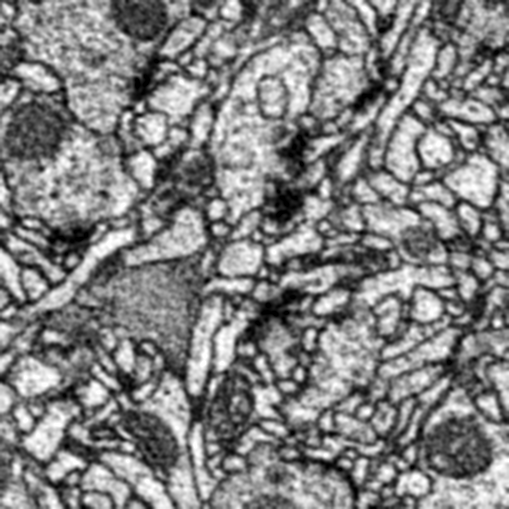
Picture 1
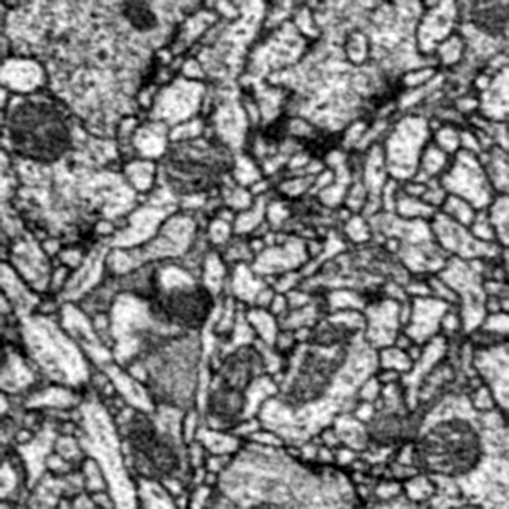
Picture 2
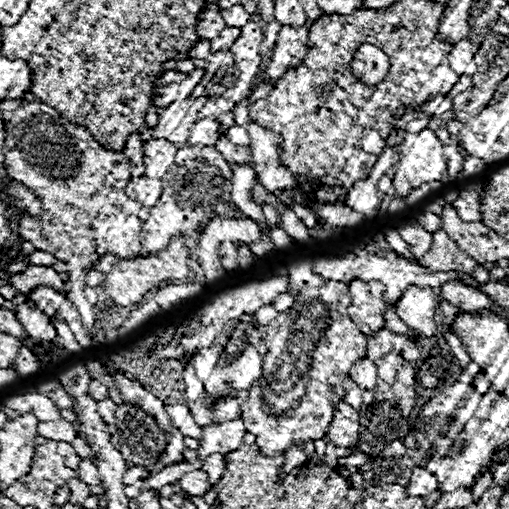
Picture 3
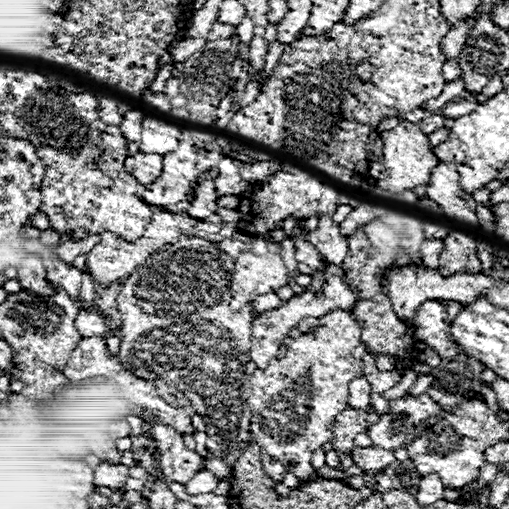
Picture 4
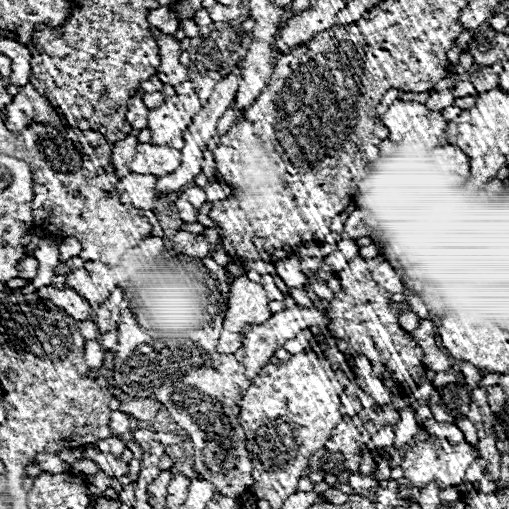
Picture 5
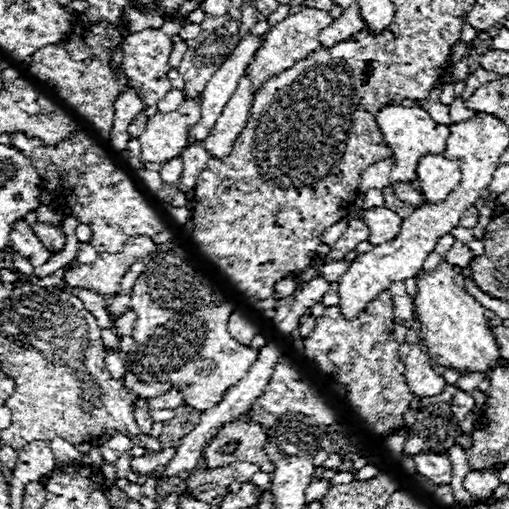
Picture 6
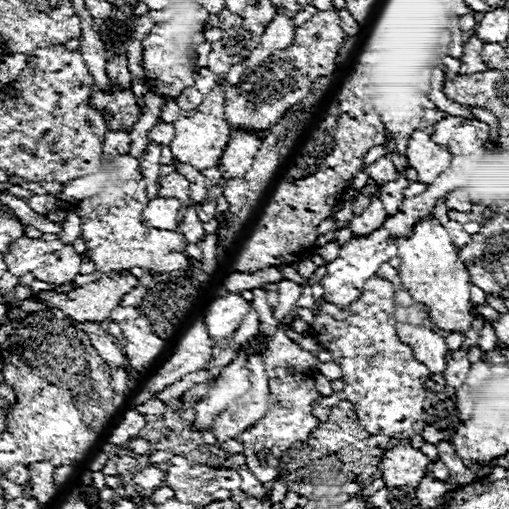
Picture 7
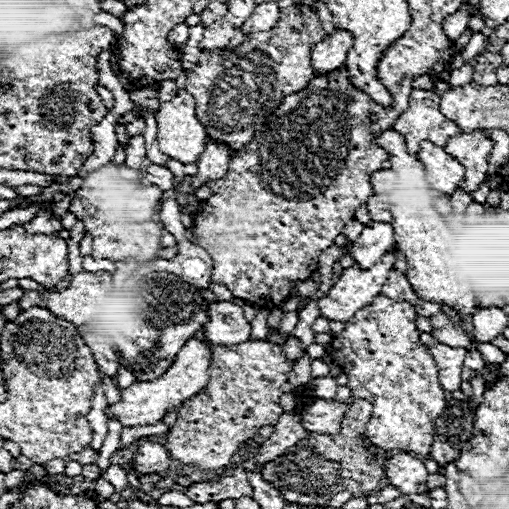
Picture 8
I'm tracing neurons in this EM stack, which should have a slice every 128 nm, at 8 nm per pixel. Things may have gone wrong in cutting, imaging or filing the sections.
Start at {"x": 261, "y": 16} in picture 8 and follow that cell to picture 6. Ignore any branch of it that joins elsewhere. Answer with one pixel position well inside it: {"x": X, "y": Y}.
{"x": 216, "y": 97}

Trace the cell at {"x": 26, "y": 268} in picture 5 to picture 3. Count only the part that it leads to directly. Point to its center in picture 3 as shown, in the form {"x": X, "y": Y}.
{"x": 51, "y": 303}

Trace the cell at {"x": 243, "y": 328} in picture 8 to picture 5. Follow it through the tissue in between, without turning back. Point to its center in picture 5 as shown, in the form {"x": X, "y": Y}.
{"x": 263, "y": 342}

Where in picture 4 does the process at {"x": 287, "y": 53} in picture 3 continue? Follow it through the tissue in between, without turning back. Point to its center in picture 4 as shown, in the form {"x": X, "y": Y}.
{"x": 296, "y": 23}

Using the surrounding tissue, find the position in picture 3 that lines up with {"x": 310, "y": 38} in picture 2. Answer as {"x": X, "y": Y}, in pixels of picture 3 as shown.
{"x": 314, "y": 46}

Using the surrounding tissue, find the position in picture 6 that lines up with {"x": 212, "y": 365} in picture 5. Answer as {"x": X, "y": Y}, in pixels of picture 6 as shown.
{"x": 233, "y": 343}

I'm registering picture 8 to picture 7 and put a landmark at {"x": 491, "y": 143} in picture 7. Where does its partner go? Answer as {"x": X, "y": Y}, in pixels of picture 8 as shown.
{"x": 505, "y": 152}

